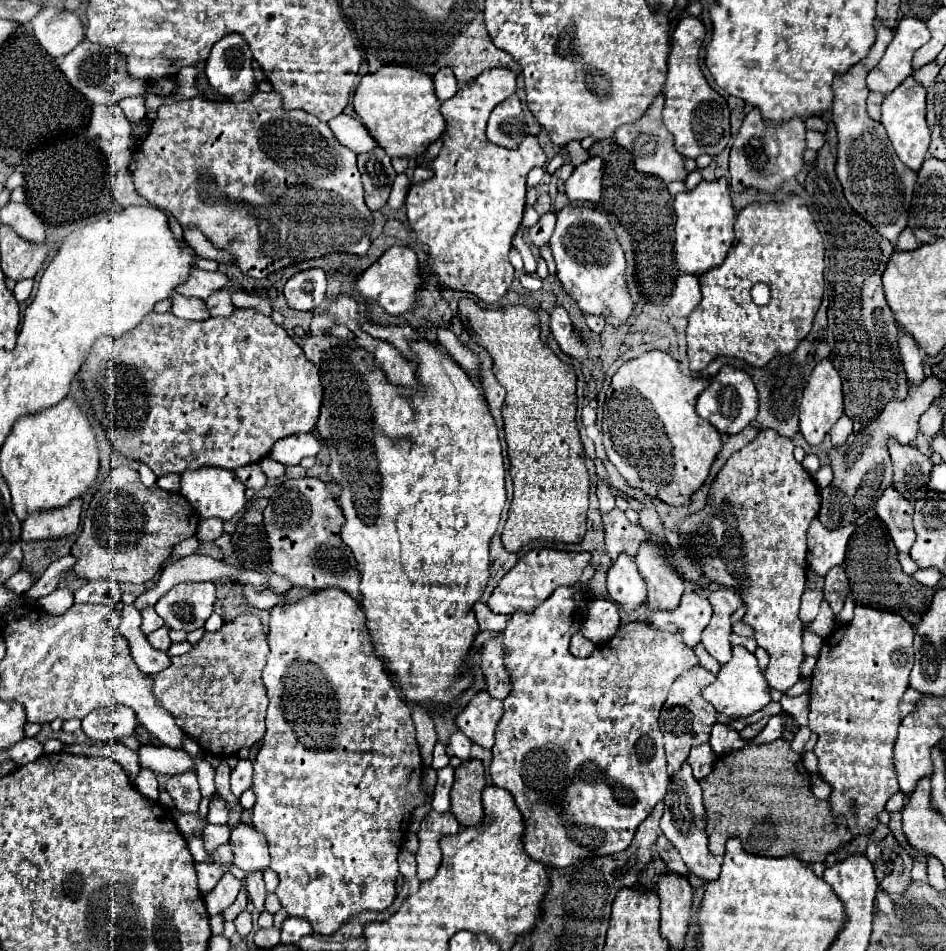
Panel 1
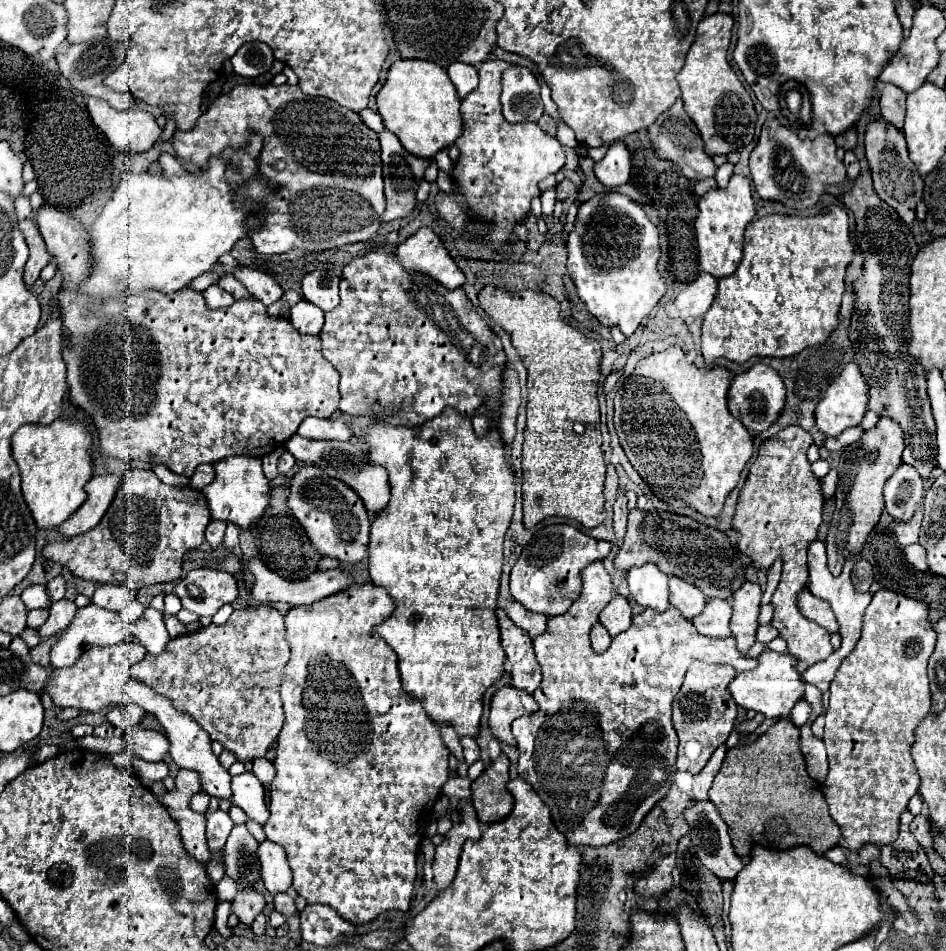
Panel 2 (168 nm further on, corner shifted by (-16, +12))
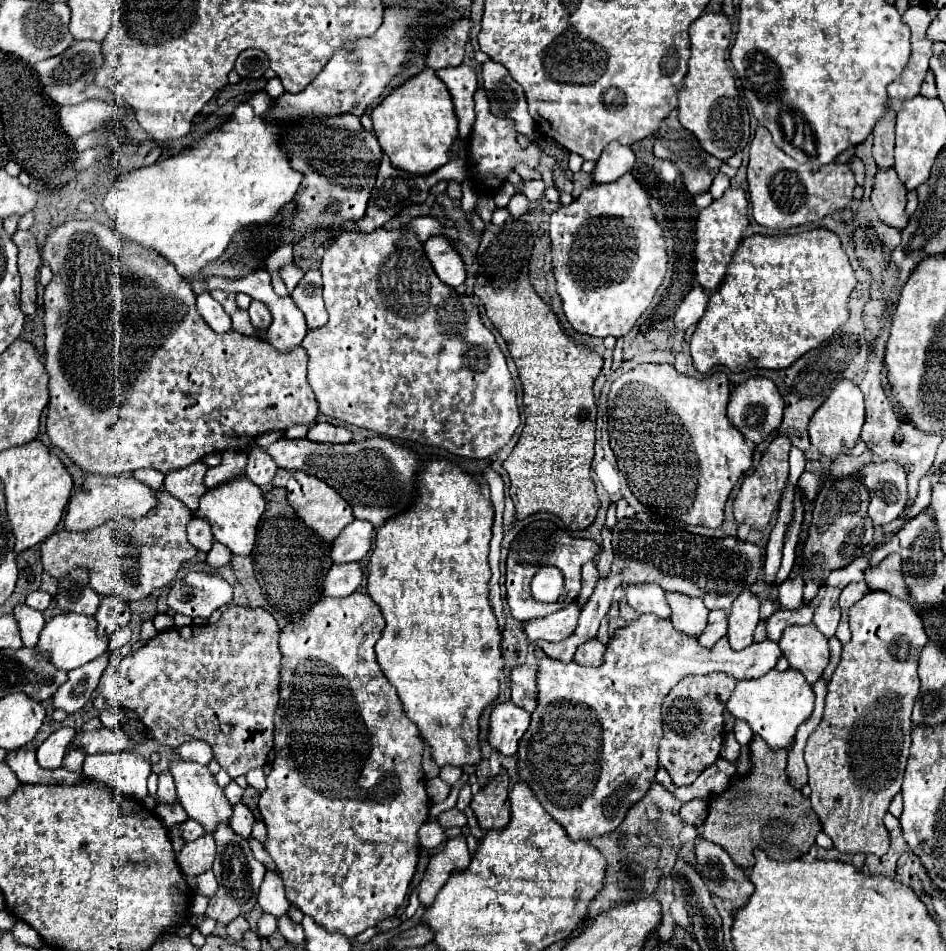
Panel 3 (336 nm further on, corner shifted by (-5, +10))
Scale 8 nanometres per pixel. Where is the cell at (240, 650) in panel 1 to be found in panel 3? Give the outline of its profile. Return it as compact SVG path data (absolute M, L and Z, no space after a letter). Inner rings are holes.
M229 606L219 622L215 624L205 624L205 626L183 626L183 628L171 628L165 632L159 632L155 638L151 638L145 646L141 646L137 652L127 654L119 667L114 668L110 664L106 667L100 678L99 685L95 690L95 694L102 696L107 703L112 706L120 706L127 710L133 710L139 714L139 718L143 720L143 724L151 730L153 738L161 744L167 746L179 746L183 742L189 740L205 740L207 744L211 744L215 760L221 764L221 768L225 768L229 772L229 776L235 780L237 776L245 776L251 768L263 766L267 760L269 750L273 748L273 714L279 702L279 662L281 662L281 652L277 646L279 640L279 626L275 622L275 618L263 610L263 608L243 608L243 606Z

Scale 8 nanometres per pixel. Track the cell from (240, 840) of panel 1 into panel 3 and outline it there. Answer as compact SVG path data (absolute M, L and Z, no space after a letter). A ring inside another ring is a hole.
M265 870L265 878L261 882L257 902L263 908L263 912L267 912L267 914L273 914L273 916L287 914L287 908L291 904L285 898L283 878L281 878L279 870Z

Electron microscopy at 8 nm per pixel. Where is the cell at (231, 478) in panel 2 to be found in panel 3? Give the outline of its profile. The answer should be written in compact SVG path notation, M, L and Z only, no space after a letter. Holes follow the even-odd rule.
M241 474L237 478L231 478L227 482L217 484L211 490L207 490L201 496L201 502L199 502L199 508L197 508L195 516L201 518L201 520L207 520L211 524L213 536L219 542L223 542L233 554L247 556L253 550L255 530L257 530L257 524L261 520L263 510L265 510L263 492L245 474Z

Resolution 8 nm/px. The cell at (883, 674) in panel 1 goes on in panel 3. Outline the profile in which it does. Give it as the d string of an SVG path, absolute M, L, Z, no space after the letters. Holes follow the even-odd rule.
M871 590L849 608L849 628L851 640L843 646L841 662L827 686L823 720L805 746L811 786L809 798L823 832L833 840L839 852L883 856L889 848L889 832L883 824L883 816L889 812L893 796L901 792L901 778L911 746L911 710L919 694L917 660L929 638L923 620L911 604L881 590Z

